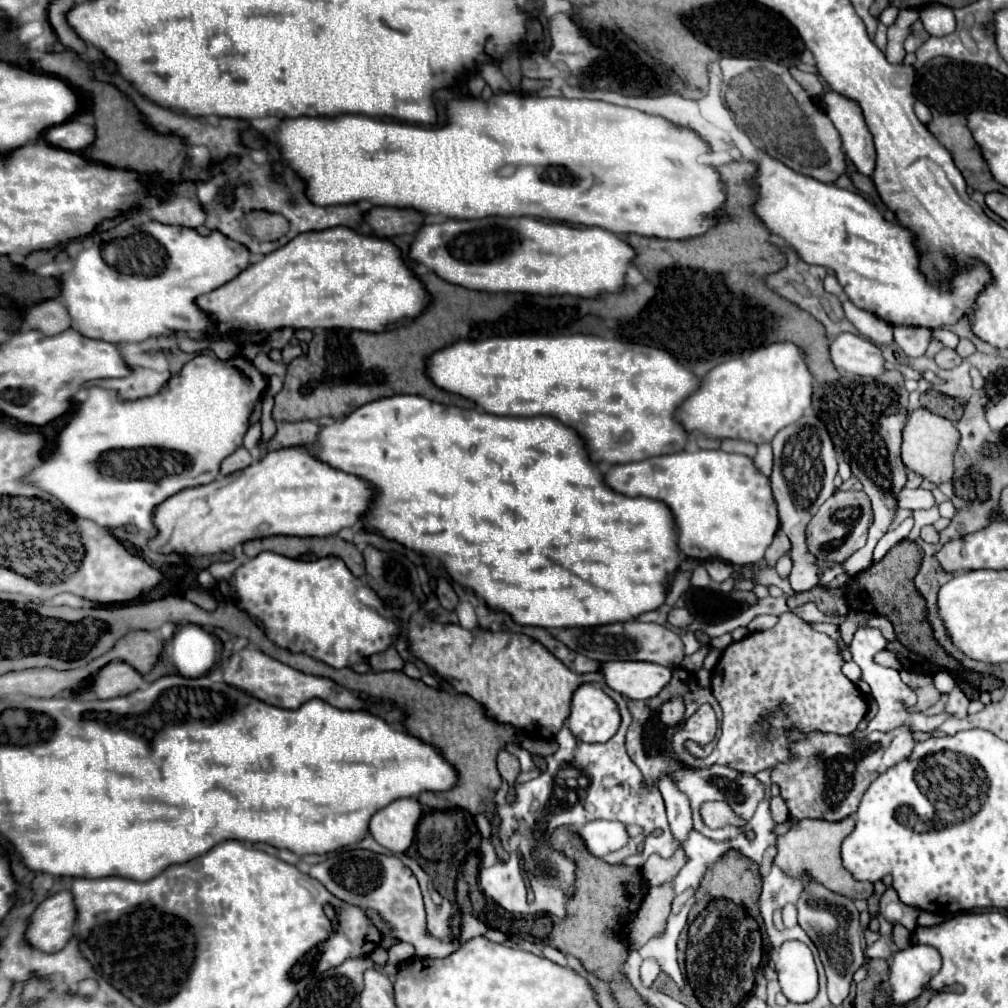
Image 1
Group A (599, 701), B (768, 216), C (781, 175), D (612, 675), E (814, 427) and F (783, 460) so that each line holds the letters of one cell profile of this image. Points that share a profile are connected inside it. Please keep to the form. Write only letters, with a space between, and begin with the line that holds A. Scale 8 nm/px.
A
B C
D
E F

